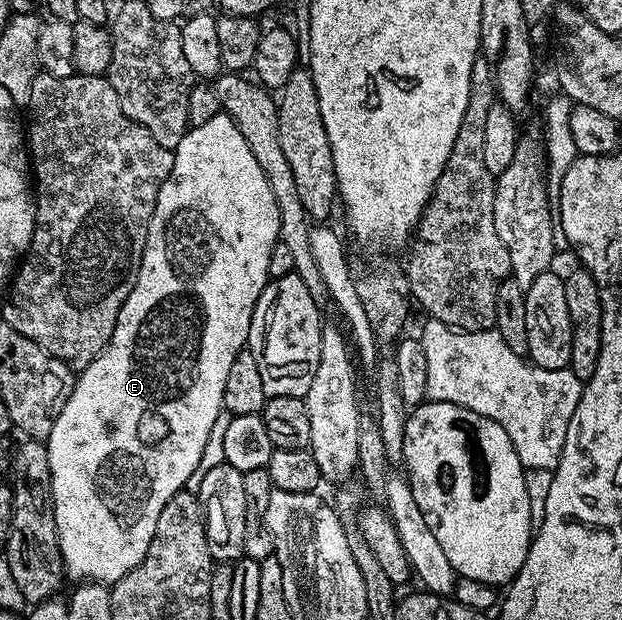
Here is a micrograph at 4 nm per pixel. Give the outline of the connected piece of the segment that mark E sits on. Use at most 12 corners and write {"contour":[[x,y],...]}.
{"contour":[[190,126],[47,440],[68,578],[143,561],[225,406],[279,205]]}

